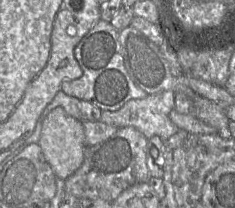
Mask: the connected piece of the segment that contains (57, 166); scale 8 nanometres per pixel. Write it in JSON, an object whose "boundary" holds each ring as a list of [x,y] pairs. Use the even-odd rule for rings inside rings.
{"boundary":[[[57,107],[44,119],[38,144],[56,177],[66,180],[83,163],[85,134],[83,121]]]}

